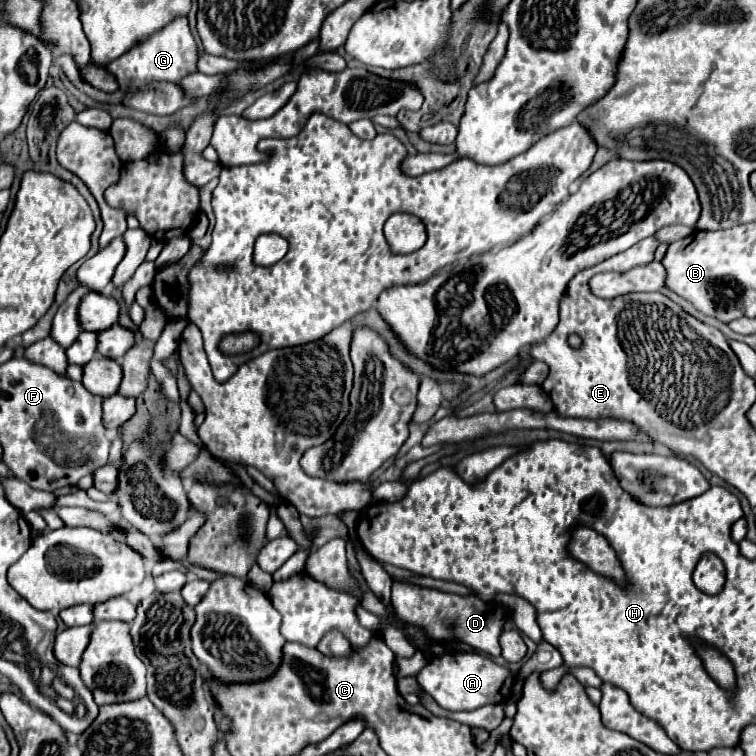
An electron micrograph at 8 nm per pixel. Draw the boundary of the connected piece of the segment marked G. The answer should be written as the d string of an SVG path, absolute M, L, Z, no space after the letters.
M175 20L163 32L147 38L143 44L137 44L131 52L123 54L119 60L107 64L105 68L115 74L123 92L131 88L141 88L151 82L173 82L179 84L185 76L197 72L197 44L189 30L187 20Z

